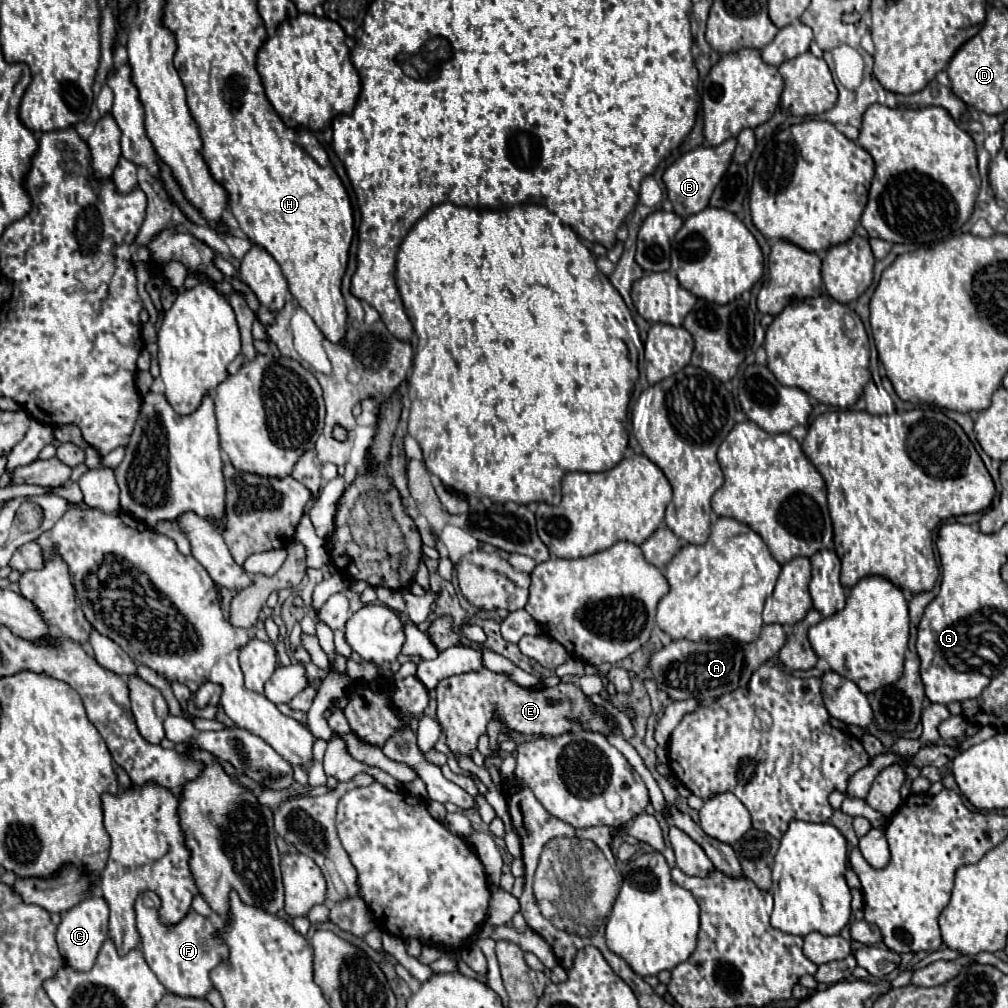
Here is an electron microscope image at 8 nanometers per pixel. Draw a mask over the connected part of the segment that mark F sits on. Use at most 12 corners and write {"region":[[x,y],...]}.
{"region":[[144,891],[136,927],[148,967],[182,997],[206,997],[228,949],[210,919],[164,925]]}

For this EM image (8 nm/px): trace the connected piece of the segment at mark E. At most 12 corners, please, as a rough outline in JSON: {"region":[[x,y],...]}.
{"region":[[482,669],[442,679],[446,745],[472,755],[496,709],[510,731],[618,733],[572,683],[530,691]]}

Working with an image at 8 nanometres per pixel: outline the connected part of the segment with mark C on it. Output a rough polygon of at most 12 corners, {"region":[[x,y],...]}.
{"region":[[88,897],[64,911],[60,955],[88,971],[108,937],[108,907]]}

